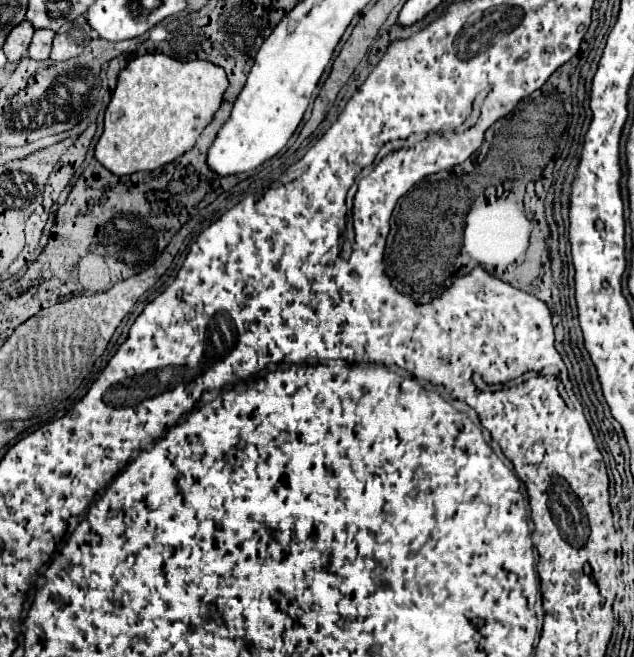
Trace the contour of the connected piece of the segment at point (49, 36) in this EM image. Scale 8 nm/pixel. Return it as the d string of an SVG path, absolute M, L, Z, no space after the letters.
M36 30L32 44L30 44L30 58L34 60L46 60L50 56L54 32L52 30Z

